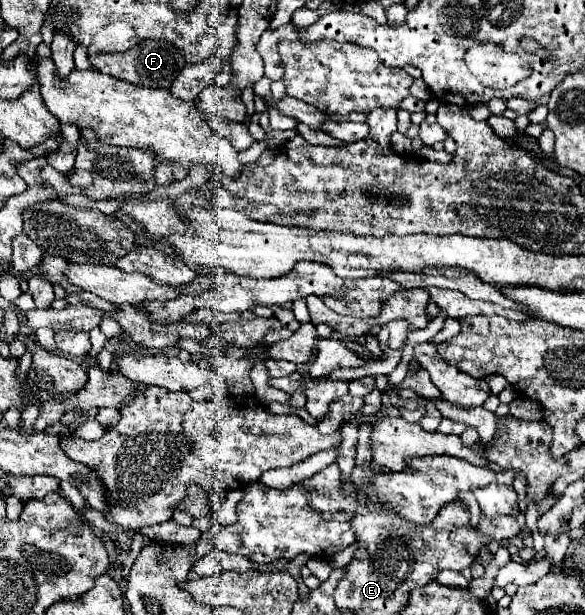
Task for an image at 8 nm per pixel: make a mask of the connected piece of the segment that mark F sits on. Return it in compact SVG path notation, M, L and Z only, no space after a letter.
M143 39L137 45L133 45L125 53L97 53L89 55L89 63L107 75L113 75L117 79L125 79L133 85L143 87L155 87L155 89L169 89L177 73L185 67L185 59L177 47L173 47L169 41L161 39Z

